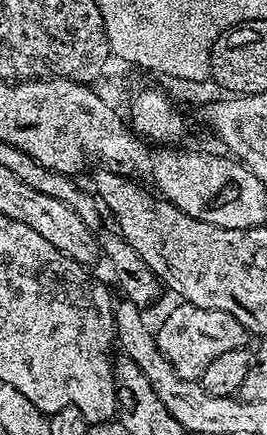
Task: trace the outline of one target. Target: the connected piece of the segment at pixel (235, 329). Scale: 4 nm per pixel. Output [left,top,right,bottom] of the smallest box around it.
[155,302,247,381]

